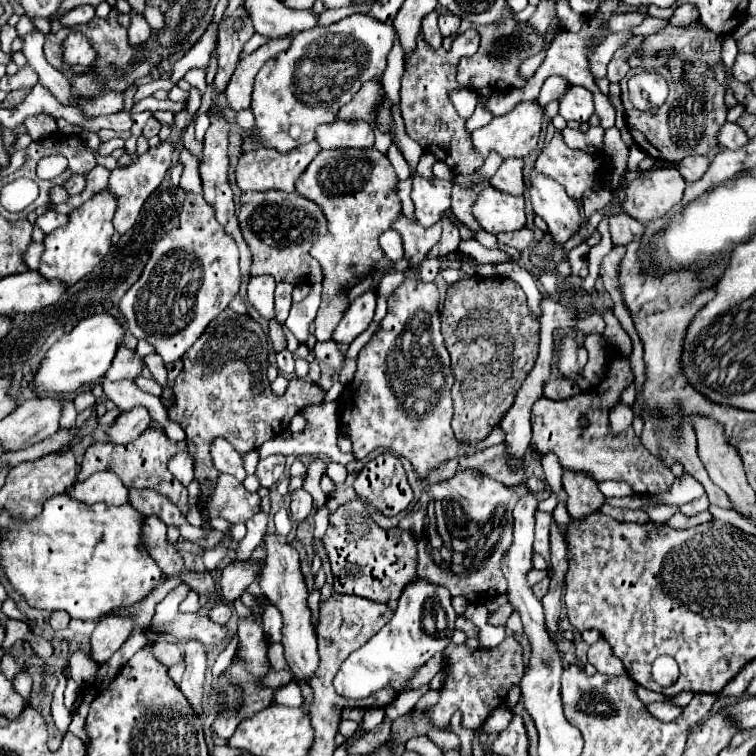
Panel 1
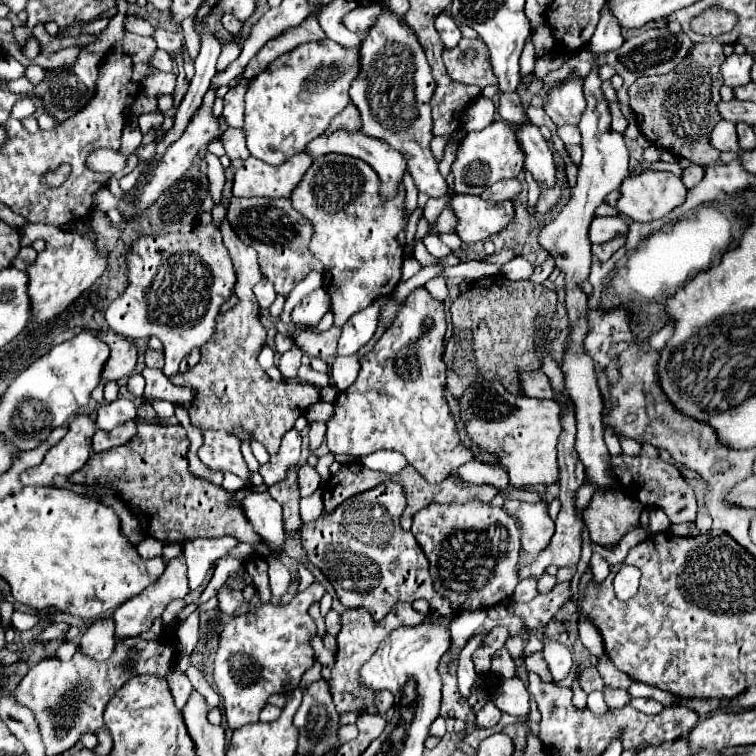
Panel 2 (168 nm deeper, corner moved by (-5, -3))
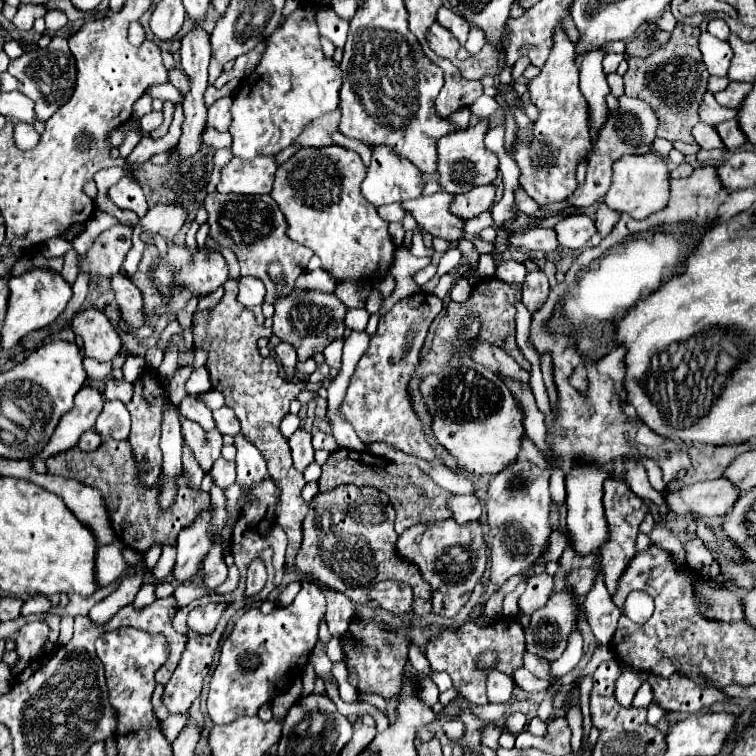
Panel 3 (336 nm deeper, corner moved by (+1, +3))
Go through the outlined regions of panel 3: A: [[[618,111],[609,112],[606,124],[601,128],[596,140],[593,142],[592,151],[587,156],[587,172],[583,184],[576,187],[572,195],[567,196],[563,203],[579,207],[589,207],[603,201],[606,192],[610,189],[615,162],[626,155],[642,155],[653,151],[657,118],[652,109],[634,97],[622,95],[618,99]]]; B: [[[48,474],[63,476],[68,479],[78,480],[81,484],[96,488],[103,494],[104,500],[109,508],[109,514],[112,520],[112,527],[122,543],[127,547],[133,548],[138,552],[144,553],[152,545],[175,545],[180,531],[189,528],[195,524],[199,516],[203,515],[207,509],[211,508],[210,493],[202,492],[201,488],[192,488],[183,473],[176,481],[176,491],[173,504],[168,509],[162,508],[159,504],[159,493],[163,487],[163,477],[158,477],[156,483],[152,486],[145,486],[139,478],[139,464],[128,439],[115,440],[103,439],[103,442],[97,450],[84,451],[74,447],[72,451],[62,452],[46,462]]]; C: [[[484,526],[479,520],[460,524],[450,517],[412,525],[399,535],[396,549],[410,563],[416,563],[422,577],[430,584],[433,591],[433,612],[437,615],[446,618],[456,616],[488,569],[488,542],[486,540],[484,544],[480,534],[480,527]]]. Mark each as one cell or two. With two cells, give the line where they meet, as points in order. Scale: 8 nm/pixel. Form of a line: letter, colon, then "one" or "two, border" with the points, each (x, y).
A: one
B: one
C: one

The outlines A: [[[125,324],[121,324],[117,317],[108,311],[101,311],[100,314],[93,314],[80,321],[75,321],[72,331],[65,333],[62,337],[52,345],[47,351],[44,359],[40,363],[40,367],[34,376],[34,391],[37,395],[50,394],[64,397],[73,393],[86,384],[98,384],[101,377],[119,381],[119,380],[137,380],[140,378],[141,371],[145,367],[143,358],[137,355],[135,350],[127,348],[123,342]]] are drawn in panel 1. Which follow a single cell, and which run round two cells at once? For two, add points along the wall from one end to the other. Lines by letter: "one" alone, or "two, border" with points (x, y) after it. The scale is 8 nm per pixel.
A: two, border (122, 344), (116, 350), (110, 366), (104, 373), (105, 375)

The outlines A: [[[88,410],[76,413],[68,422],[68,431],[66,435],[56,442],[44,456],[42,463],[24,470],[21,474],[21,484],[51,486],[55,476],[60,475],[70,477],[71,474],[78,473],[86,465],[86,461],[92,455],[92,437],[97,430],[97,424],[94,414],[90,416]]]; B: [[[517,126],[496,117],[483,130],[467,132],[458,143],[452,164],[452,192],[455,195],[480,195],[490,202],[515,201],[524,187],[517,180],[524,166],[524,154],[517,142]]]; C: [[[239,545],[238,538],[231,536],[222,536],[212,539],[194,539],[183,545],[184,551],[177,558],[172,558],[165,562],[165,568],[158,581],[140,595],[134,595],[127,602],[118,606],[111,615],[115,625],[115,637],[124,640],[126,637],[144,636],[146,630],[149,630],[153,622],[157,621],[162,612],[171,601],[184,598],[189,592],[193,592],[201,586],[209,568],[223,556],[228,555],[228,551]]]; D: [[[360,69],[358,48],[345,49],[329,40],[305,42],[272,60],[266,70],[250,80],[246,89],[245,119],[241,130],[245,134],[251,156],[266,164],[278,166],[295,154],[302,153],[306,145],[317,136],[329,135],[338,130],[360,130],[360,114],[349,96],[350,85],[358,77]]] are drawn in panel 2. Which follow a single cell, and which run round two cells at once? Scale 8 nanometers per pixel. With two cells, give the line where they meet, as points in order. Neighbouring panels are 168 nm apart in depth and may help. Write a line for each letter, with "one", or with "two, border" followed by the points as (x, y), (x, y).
A: one
B: two, border (516, 179), (510, 178), (495, 181), (479, 194)
C: two, border (183, 551), (186, 562), (186, 575), (191, 591)
D: two, border (350, 103), (329, 122), (322, 132), (323, 134)

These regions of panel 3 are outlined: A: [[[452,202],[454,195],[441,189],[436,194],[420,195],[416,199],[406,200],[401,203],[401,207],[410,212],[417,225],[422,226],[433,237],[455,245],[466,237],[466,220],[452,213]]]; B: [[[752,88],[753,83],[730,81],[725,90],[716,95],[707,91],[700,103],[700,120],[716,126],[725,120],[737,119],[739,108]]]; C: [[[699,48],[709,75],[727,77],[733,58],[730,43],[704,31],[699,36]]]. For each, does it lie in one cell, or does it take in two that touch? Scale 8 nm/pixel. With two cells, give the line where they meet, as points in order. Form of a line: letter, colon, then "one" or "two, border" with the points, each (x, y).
A: one
B: two, border (715, 95), (715, 99), (721, 105), (738, 109)
C: one

